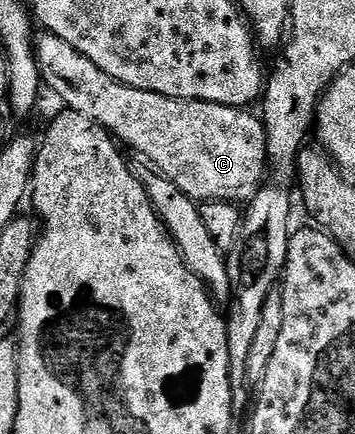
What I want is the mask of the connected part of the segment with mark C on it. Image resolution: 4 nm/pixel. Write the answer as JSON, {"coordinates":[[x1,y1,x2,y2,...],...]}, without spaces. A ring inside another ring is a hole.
{"coordinates":[[39,33,34,44,34,55,45,89,49,93,51,90,62,101,61,105,65,109,80,112,80,116,88,116,88,120,96,120,96,124,103,126,127,151,135,150,139,159,168,176,168,180,172,180,172,184,176,184,176,188,180,188,184,196,193,198,199,204,249,204,262,191,268,178,268,159,266,129,257,113,246,108,211,102,181,102,178,98,125,86,112,80,112,76,100,72,100,68,96,68,96,64,88,60,88,56,76,52,72,44,64,44,64,40,60,40,60,36,55,34]]}

